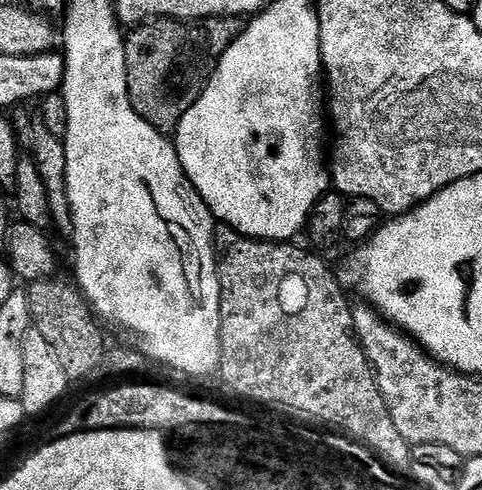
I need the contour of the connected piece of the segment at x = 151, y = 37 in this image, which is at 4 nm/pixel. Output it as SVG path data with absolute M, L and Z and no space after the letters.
M205 17L202 21L147 21L126 37L130 102L152 127L170 135L183 115L200 99L218 60L244 28L240 17Z

